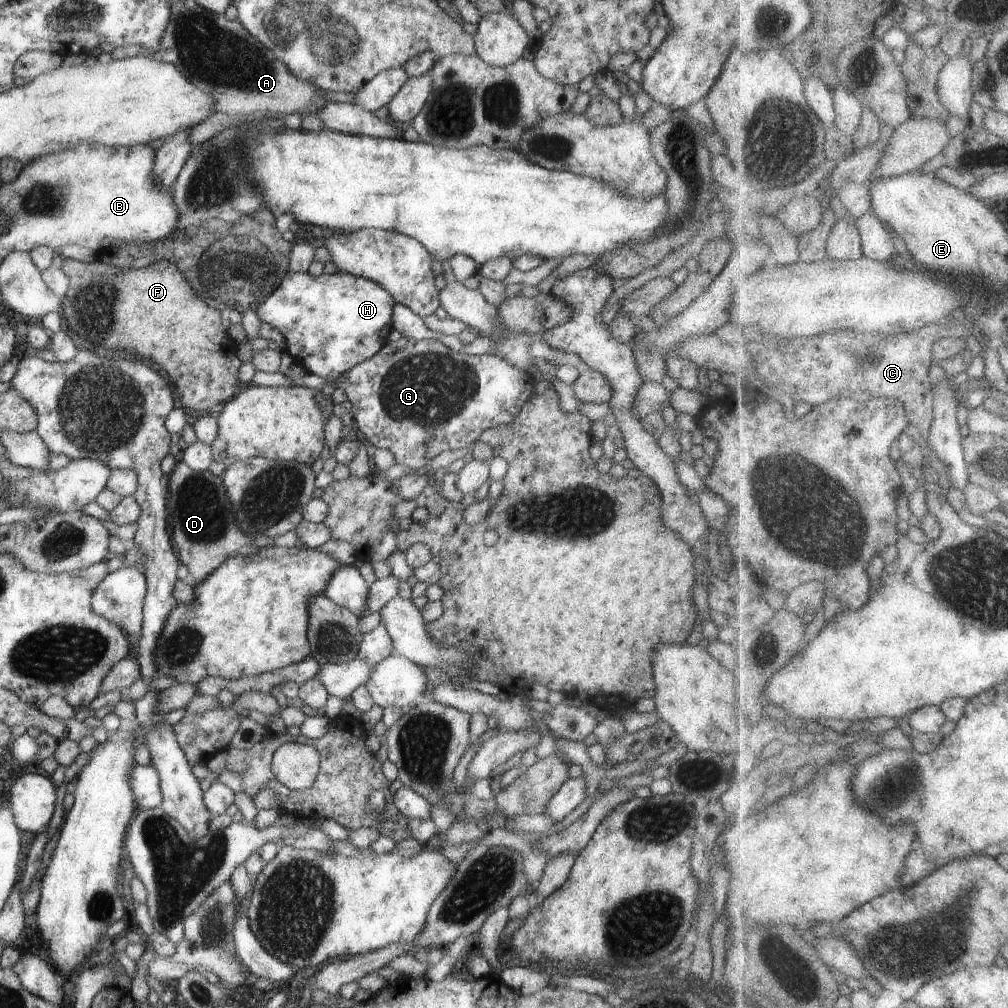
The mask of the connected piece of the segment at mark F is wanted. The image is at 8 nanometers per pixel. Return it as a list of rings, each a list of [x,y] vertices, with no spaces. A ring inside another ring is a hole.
[[[63,258],[61,269],[70,278],[70,286],[63,296],[60,311],[65,327],[74,332],[71,338],[74,338],[80,352],[96,352],[97,347],[102,347],[111,352],[120,351],[126,356],[130,356],[130,352],[140,354],[136,358],[166,371],[170,376],[184,410],[210,412],[243,389],[244,385],[238,380],[238,370],[243,362],[237,356],[237,344],[233,343],[227,329],[222,326],[223,312],[205,303],[171,262],[159,260],[144,268],[129,269],[114,268],[98,260],[84,263]]]

